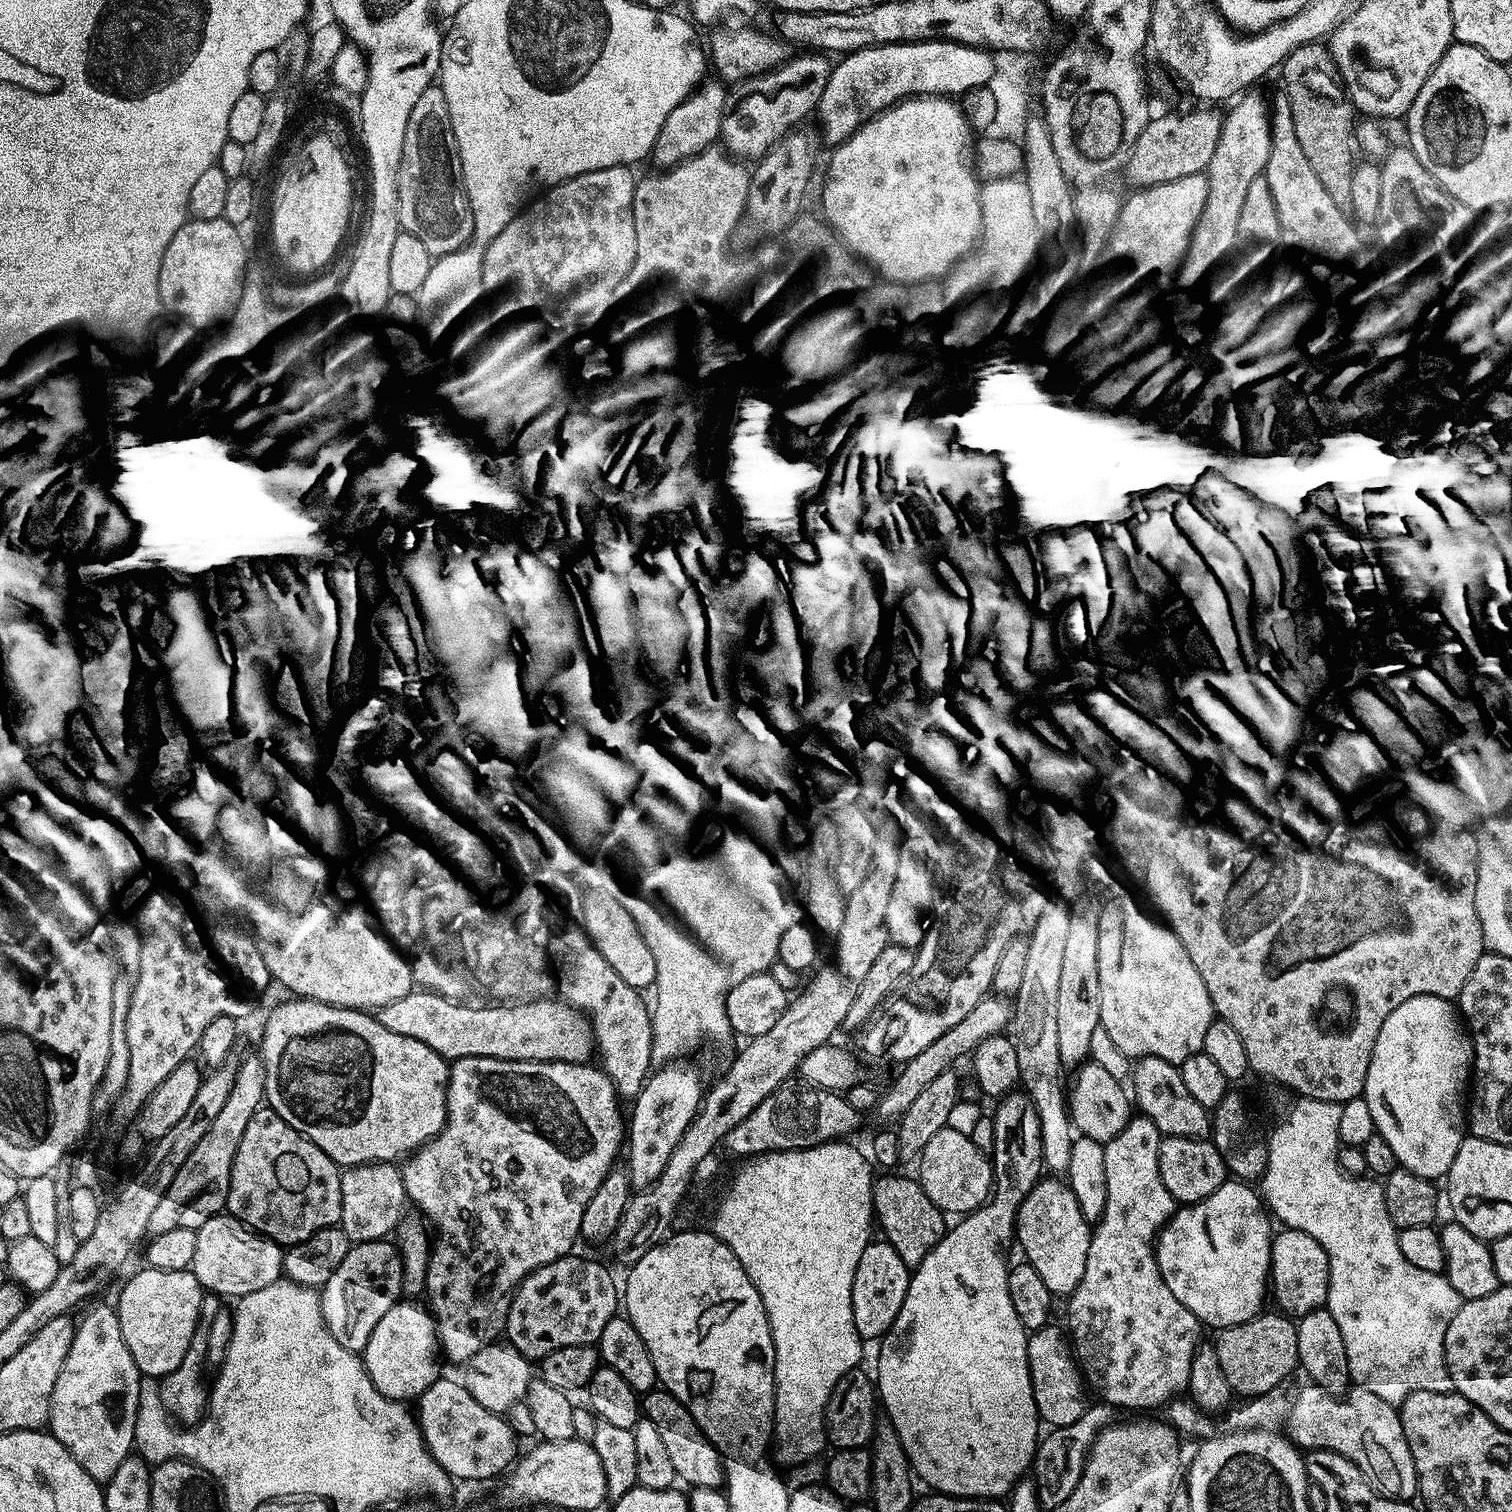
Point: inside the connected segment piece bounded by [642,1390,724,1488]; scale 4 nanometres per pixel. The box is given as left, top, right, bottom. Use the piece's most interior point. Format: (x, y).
(695, 1460)

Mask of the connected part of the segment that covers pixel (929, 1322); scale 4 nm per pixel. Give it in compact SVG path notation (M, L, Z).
M1013 1090L1008 1093L1007 1096L1003 1097L999 1101L1000 1104L996 1108L996 1112L991 1113L992 1118L992 1129L994 1130L994 1138L992 1139L992 1150L991 1155L994 1157L994 1191L991 1193L990 1199L981 1204L975 1212L969 1212L963 1218L957 1219L960 1220L956 1225L949 1227L945 1231L942 1239L936 1243L934 1250L930 1250L930 1254L926 1254L926 1258L922 1258L920 1265L914 1269L911 1273L908 1289L906 1290L906 1298L902 1302L902 1310L898 1310L898 1318L894 1318L894 1322L890 1326L890 1330L887 1334L882 1337L879 1341L878 1347L880 1347L880 1353L876 1356L876 1372L874 1371L874 1383L878 1393L879 1403L882 1405L883 1411L884 1408L888 1411L888 1416L886 1416L887 1423L891 1424L893 1430L897 1434L897 1438L900 1439L900 1445L904 1448L904 1452L908 1457L908 1462L911 1468L911 1471L921 1476L926 1483L929 1484L929 1489L935 1490L937 1493L943 1494L945 1496L959 1496L961 1498L979 1498L982 1500L991 1500L993 1498L1004 1498L1007 1497L1008 1493L1011 1492L1012 1487L1021 1480L1021 1478L1029 1471L1032 1458L1036 1455L1036 1445L1041 1439L1042 1431L1042 1421L1040 1419L1040 1413L1036 1411L1036 1403L1034 1402L1034 1390L1032 1389L1032 1379L1030 1378L1030 1366L1028 1365L1028 1338L1029 1333L1022 1326L1022 1322L1018 1318L1018 1314L1014 1311L1014 1302L1010 1302L1010 1290L1008 1289L1008 1270L1010 1267L1009 1261L1004 1261L1004 1247L1008 1243L1013 1243L1014 1240L1014 1225L1016 1223L1016 1215L1018 1210L1022 1206L1022 1202L1026 1198L1026 1194L1030 1194L1030 1190L1034 1185L1036 1185L1040 1179L1042 1179L1042 1167L1043 1160L1041 1158L1041 1138L1040 1138L1040 1123L1038 1122L1038 1114L1034 1110L1034 1102L1029 1098L1023 1091Z

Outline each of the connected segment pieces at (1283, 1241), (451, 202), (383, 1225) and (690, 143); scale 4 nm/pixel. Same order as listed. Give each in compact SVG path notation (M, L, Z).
M1284 1228L1272 1237L1270 1254L1270 1296L1276 1299L1275 1307L1289 1318L1299 1318L1310 1314L1316 1308L1328 1303L1330 1286L1330 1262L1326 1250L1297 1228Z
M439 86L422 90L418 102L414 102L414 110L410 110L410 122L406 122L406 142L402 142L402 162L398 170L398 214L401 229L420 239L433 258L458 250L472 237L474 214L464 189L460 155L454 138L454 126L450 122L450 110L446 106L446 94Z
M392 1162L374 1164L354 1164L345 1167L340 1173L342 1186L342 1214L339 1227L352 1244L391 1237L401 1220L405 1219L404 1183L400 1168Z
M716 78L705 79L696 91L691 92L678 106L674 106L674 110L670 110L670 118L662 122L662 130L658 130L658 138L652 147L651 163L656 163L653 165L660 170L672 168L686 158L713 147L720 140L725 99L725 85Z

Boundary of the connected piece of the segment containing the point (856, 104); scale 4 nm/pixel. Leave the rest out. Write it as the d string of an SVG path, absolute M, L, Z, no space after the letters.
M905 40L903 44L879 44L863 48L857 52L847 53L835 61L830 78L826 82L826 90L822 90L818 117L818 132L823 143L828 146L840 144L872 117L914 96L946 96L960 98L963 92L982 89L991 82L995 72L992 61L993 53L975 44L959 44L954 40Z

